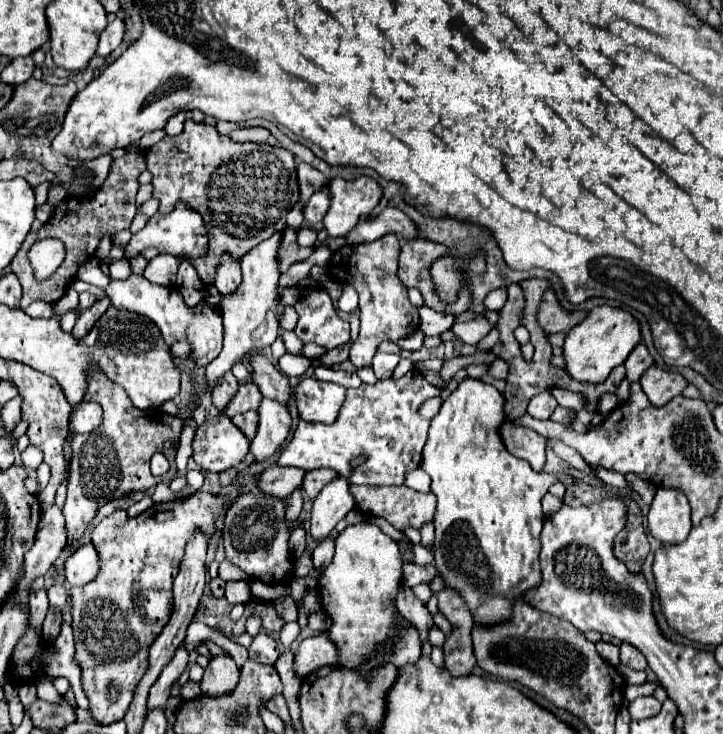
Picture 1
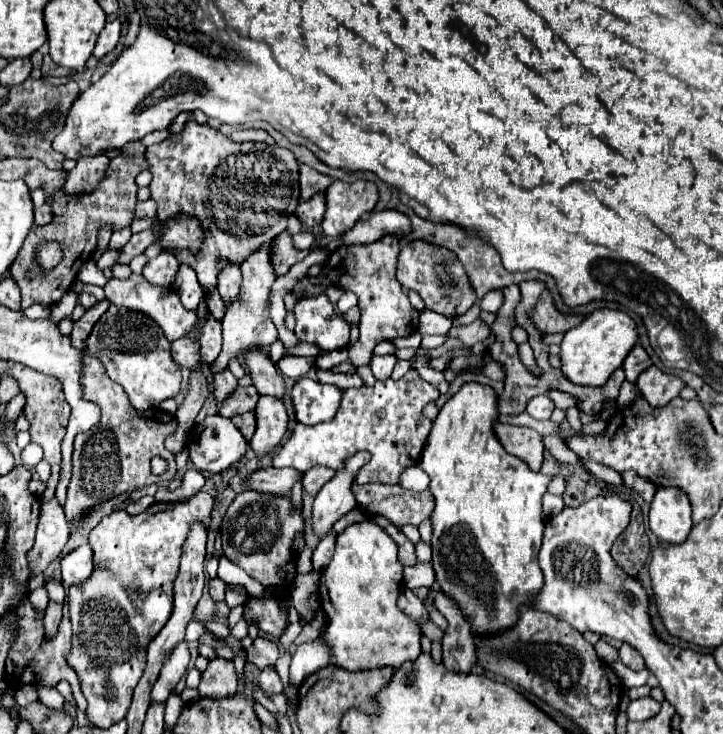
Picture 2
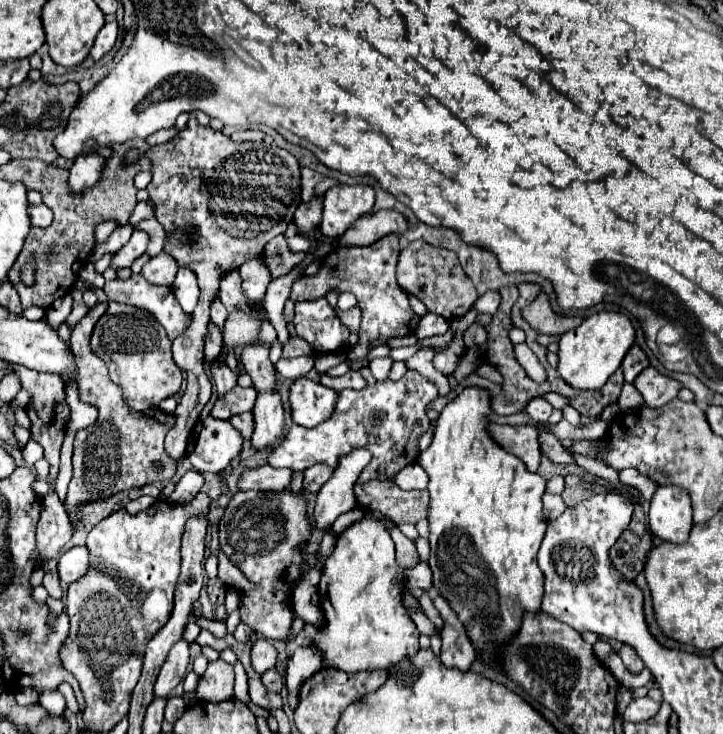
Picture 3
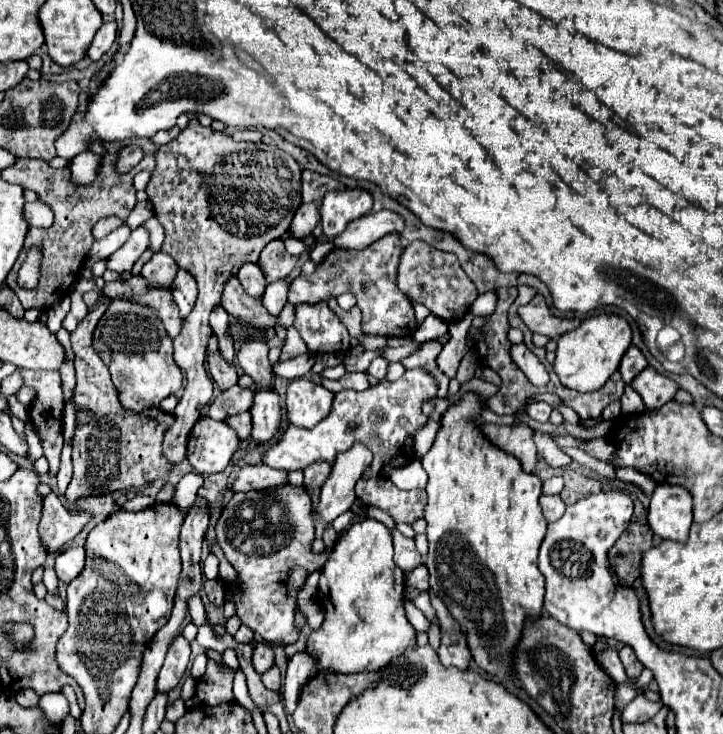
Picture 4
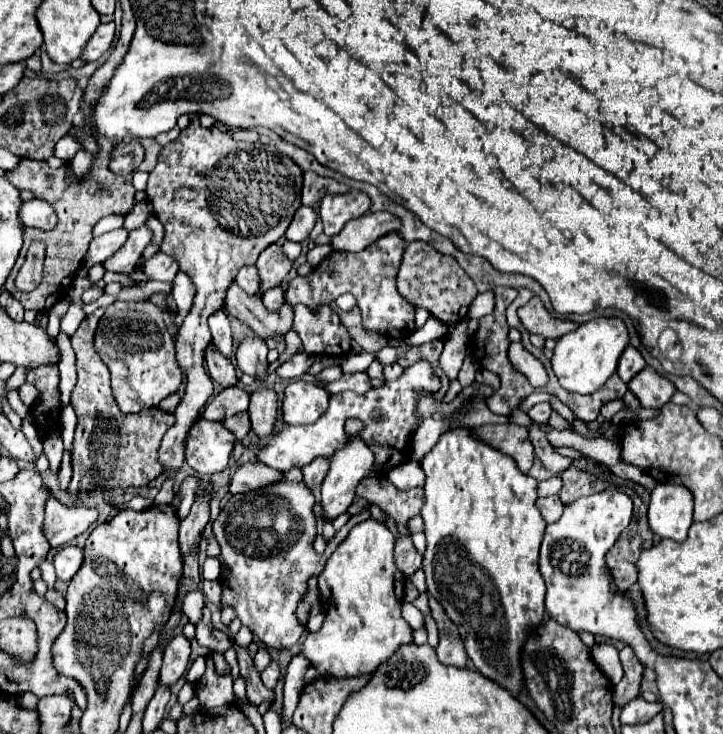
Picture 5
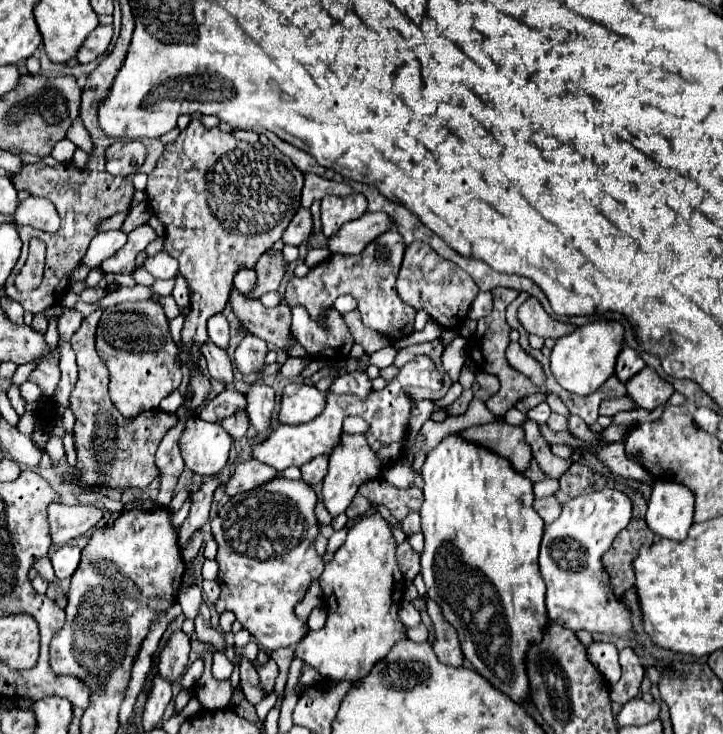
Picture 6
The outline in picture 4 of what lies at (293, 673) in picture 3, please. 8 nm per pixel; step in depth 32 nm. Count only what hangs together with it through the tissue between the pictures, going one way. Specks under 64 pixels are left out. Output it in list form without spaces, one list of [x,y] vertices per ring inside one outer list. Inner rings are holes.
[[[296,652],[286,668],[286,676],[284,676],[284,706],[286,706],[286,714],[292,714],[296,710],[298,704],[298,694],[302,684],[306,684],[308,672],[316,668],[316,662],[306,654],[306,652]]]

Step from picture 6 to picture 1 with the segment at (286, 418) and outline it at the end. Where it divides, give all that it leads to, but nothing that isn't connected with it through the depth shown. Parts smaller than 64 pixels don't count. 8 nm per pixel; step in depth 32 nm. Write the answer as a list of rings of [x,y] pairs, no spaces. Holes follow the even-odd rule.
[[[314,378],[300,380],[294,388],[300,420],[330,424],[330,420],[338,416],[340,404],[344,402],[344,392],[346,388],[340,388],[338,384],[320,382]]]

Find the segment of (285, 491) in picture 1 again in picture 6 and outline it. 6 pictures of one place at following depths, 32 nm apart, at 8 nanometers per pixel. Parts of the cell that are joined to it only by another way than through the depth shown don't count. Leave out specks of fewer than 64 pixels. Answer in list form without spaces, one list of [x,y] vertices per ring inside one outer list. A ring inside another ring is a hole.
[[[246,460],[246,462],[238,462],[234,468],[232,478],[226,482],[226,490],[224,494],[228,496],[236,496],[240,492],[248,492],[260,484],[266,484],[268,480],[272,480],[276,476],[274,468],[268,468],[266,464],[258,462],[258,460]]]

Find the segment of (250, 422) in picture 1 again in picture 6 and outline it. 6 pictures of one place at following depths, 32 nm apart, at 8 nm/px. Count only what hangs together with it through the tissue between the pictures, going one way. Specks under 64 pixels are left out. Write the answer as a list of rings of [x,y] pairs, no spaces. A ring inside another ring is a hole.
[[[240,410],[240,412],[236,412],[234,416],[224,418],[220,424],[222,424],[222,428],[224,428],[234,440],[240,440],[240,438],[246,434],[246,430],[248,430],[248,416],[246,416],[244,410]]]

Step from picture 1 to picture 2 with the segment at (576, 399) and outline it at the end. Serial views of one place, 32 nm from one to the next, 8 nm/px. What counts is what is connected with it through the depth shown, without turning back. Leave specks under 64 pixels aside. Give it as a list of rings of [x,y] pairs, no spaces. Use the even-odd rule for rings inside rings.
[[[551,390],[548,393],[550,399],[554,402],[556,408],[567,409],[569,407],[577,408],[576,398],[570,394],[560,392],[559,390]]]

